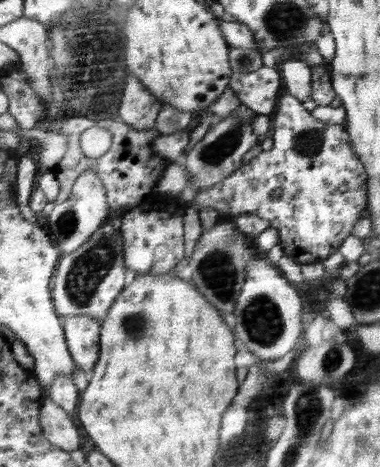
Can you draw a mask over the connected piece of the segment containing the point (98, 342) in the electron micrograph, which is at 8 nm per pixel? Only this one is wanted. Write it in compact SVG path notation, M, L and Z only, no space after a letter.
M68 316L65 329L77 366L85 372L95 370L102 352L102 320L93 316Z

